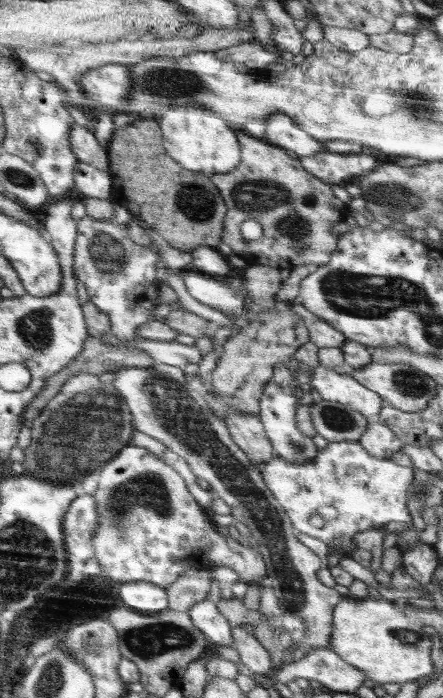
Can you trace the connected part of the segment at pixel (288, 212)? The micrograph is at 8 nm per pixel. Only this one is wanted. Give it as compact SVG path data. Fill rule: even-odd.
M242 130L237 131L237 139L241 150L241 161L238 166L230 172L212 176L212 182L227 206L221 242L228 244L233 254L238 254L249 263L269 264L279 270L302 265L314 268L326 264L337 248L340 238L333 235L330 229L349 214L348 205L334 195L331 185L309 173L298 158L292 157L284 148L274 146L267 140L254 138ZM246 220L255 220L262 226L260 238L248 240L242 236L240 224ZM297 244L303 244L301 251L295 251Z

